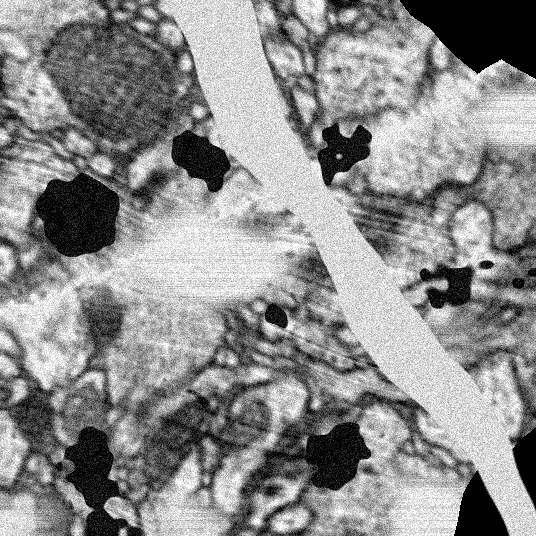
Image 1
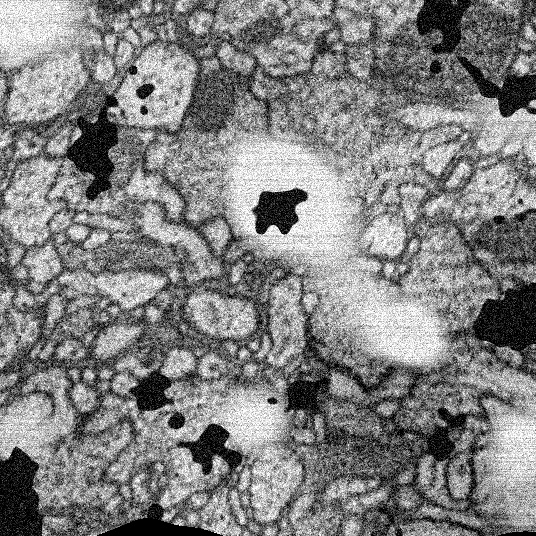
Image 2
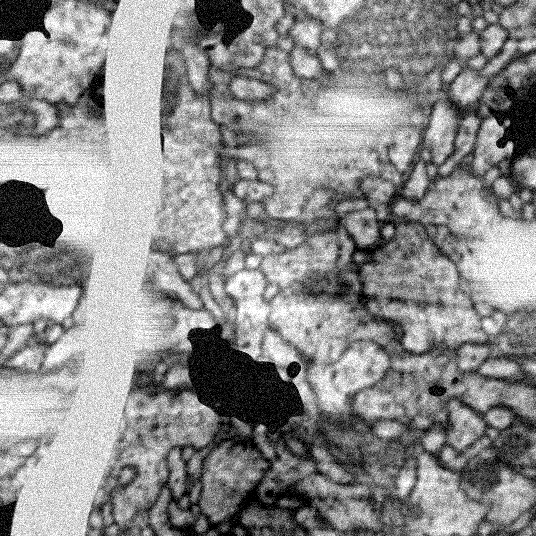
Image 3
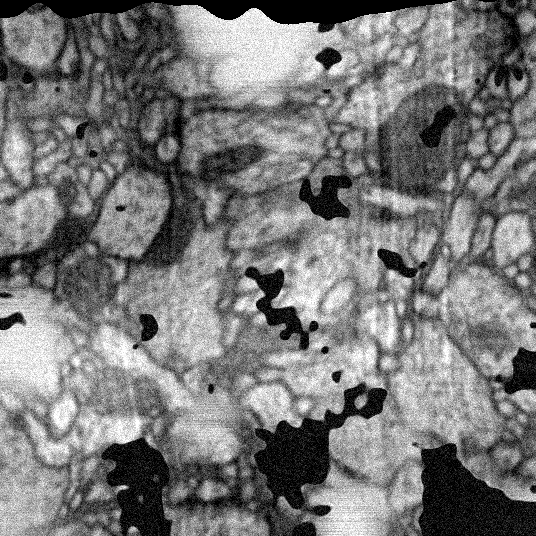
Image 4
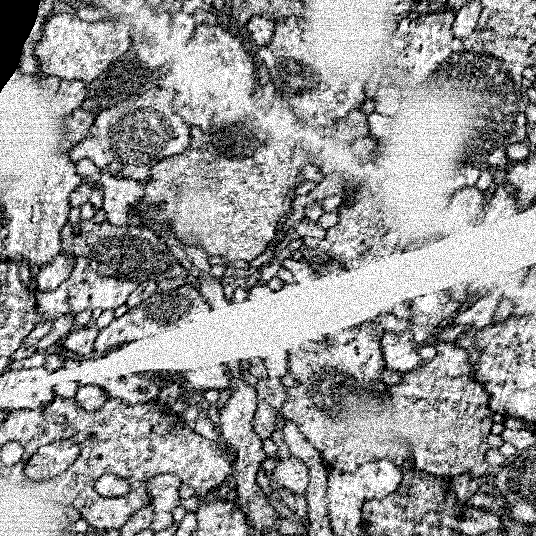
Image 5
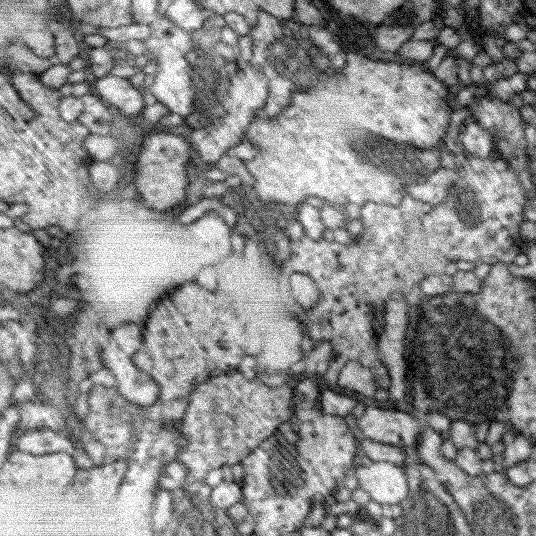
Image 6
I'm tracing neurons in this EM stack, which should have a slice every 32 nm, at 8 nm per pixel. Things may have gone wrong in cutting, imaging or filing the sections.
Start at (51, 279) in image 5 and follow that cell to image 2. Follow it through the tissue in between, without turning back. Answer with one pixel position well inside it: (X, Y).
(44, 264)

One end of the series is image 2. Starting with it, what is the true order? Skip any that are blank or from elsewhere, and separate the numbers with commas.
2, 6, 4, 3, 1, 5

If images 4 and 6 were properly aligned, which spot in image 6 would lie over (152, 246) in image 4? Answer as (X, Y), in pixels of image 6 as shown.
(365, 131)

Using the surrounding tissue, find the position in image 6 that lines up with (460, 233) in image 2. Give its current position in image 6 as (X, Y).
(283, 423)

